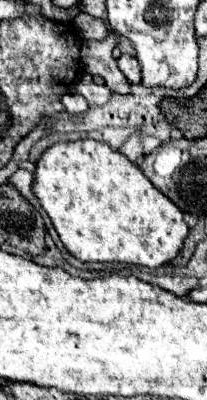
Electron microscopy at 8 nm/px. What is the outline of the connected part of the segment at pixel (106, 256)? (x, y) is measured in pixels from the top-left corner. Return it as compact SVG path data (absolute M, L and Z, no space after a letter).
M65 140L51 144L35 162L33 194L51 218L65 248L81 262L125 262L159 268L173 260L187 238L181 210L161 194L125 154L99 140Z

